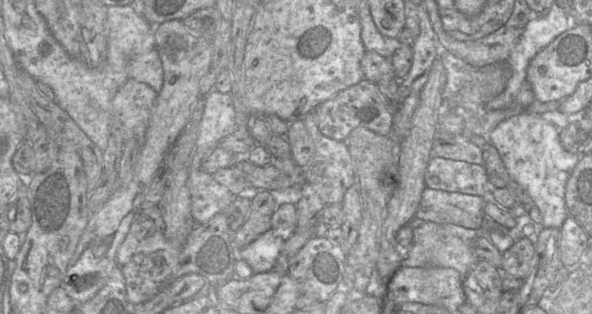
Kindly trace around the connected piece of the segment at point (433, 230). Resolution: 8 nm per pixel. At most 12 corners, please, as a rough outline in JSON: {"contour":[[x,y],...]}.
{"contour":[[421,220],[403,267],[457,270],[463,279],[480,260],[470,247],[483,226]]}

